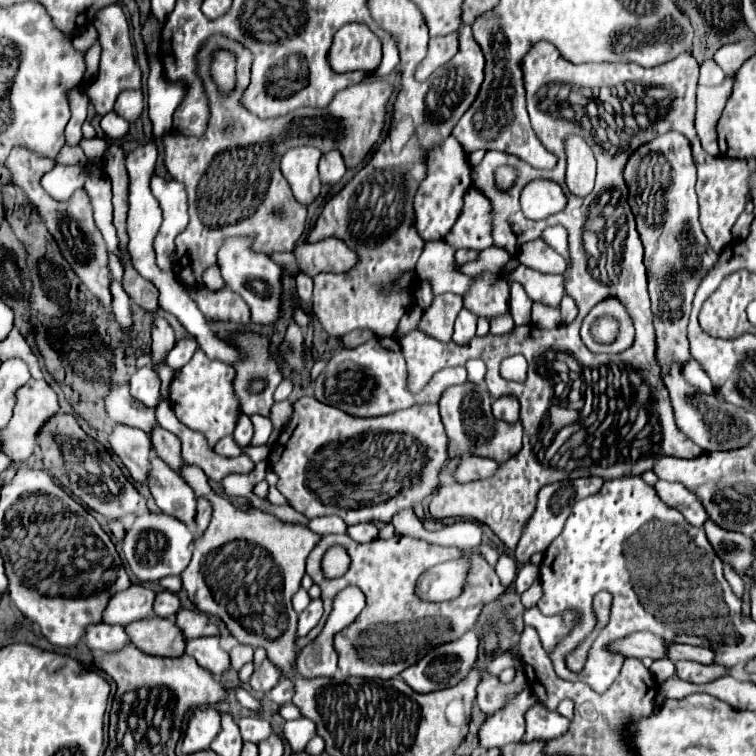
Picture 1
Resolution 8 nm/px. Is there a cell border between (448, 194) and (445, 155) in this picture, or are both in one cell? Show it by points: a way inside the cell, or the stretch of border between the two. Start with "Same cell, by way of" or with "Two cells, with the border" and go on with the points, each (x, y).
Same cell, by way of (447, 188)

